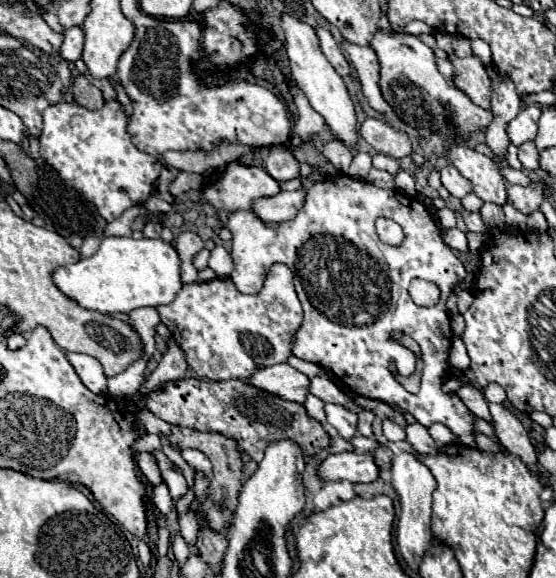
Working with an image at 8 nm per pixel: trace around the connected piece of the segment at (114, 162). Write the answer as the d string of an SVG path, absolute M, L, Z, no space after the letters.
M117 100L105 102L101 110L87 110L81 104L57 102L43 112L43 130L39 136L41 158L57 174L89 200L97 212L113 222L127 208L147 202L159 176L161 162L135 148L127 132L127 116Z

